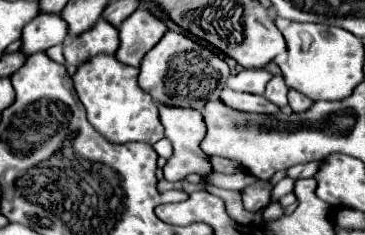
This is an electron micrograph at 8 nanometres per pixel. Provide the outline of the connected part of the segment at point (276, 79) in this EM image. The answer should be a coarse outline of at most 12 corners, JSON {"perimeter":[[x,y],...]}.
{"perimeter":[[274,75],[266,85],[264,97],[284,107],[288,87],[282,75]]}

